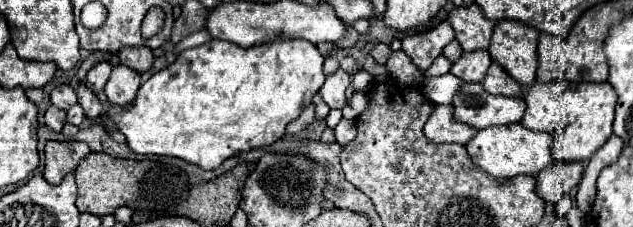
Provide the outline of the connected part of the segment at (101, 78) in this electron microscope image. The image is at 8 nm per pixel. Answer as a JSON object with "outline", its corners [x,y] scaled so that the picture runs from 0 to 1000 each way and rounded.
{"outline":[[[160,273],[160,282],[153,282],[141,308],[137,379],[144,379],[144,396],[150,396],[150,414],[156,414],[166,388],[166,370],[172,352],[172,326],[175,326],[175,300],[179,300],[175,273]]]}

